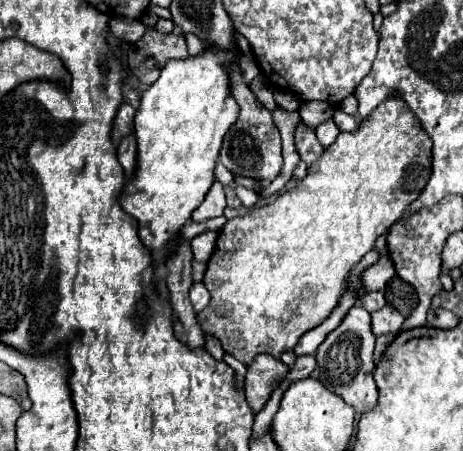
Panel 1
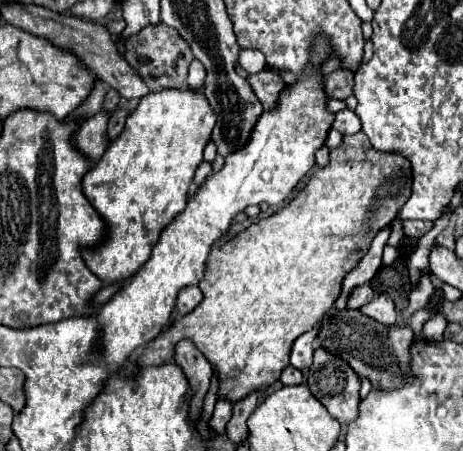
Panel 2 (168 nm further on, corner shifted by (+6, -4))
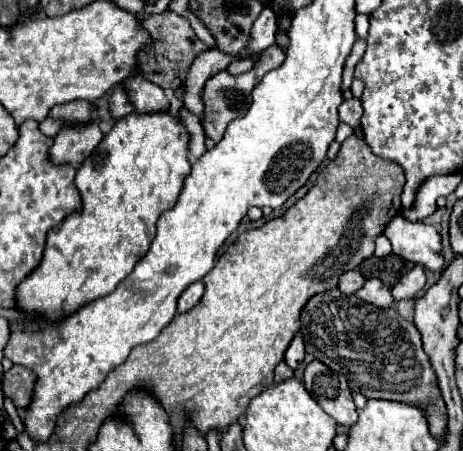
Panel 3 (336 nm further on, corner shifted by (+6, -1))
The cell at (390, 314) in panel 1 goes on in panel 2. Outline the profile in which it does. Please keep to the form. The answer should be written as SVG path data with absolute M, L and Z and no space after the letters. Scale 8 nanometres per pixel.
M375 296L369 304L365 304L365 308L361 308L361 312L373 320L377 320L379 324L385 326L395 326L397 324L397 312L393 302L387 296Z

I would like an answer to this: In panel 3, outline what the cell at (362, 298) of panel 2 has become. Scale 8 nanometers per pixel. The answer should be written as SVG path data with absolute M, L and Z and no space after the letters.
M351 269L351 271L347 271L347 273L341 275L337 287L341 289L341 293L353 295L361 285L363 285L363 275L359 273L359 269Z

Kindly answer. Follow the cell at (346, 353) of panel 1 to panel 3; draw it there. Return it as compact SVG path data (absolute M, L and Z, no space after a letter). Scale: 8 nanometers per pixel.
M311 361L305 367L305 389L339 425L351 427L357 421L357 407L343 375L335 375L327 365Z

